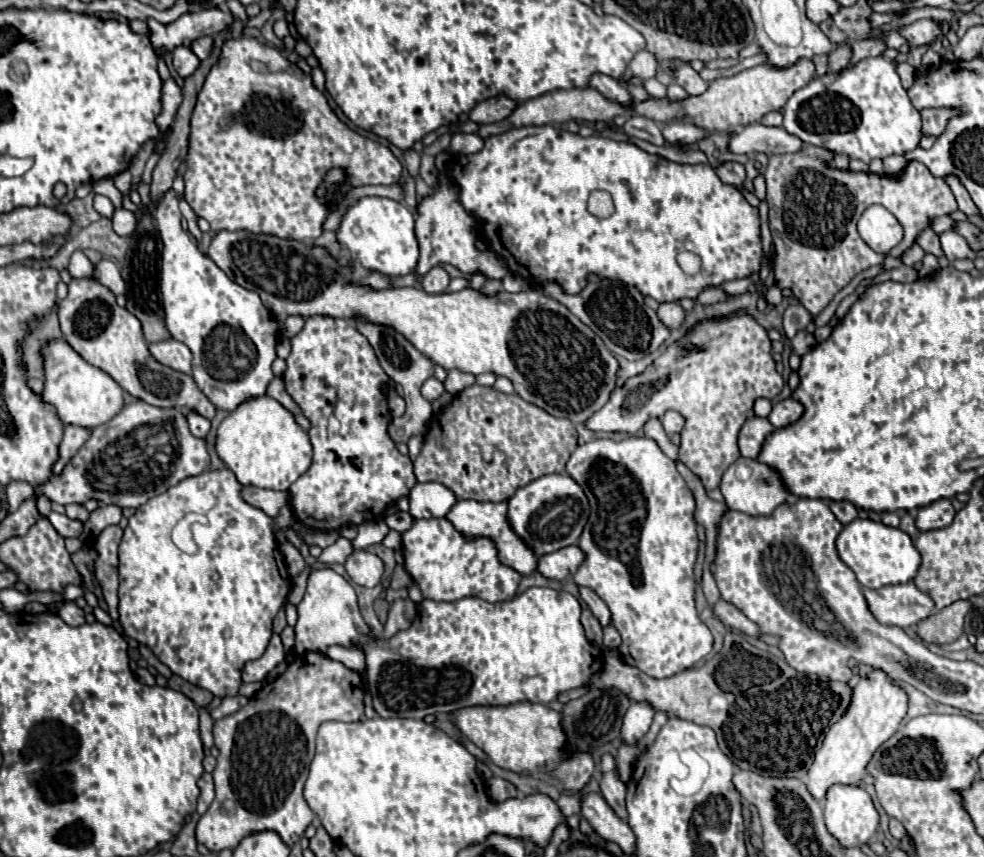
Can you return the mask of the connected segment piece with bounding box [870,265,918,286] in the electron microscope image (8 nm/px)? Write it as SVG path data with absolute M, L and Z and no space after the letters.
M902 265L899 268L885 271L879 274L872 280L872 283L870 286L890 280L890 279L897 282L911 283L918 279L918 272L913 267Z

